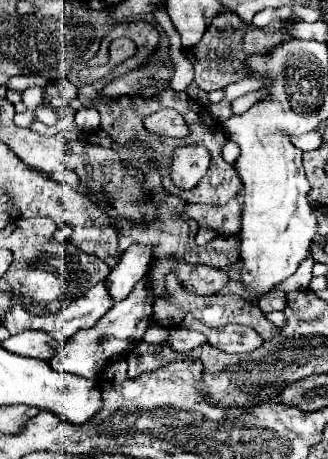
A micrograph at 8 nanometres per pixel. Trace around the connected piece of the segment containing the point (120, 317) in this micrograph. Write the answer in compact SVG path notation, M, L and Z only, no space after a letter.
M144 276L140 282L136 282L128 298L114 304L112 310L108 310L108 314L104 314L104 318L100 318L100 322L94 328L80 330L78 334L74 334L64 344L64 348L50 360L50 366L58 372L70 372L94 380L104 370L106 364L122 358L122 354L126 354L128 350L132 350L132 346L142 342L144 330L148 330L152 320L152 304L154 304L152 280Z

